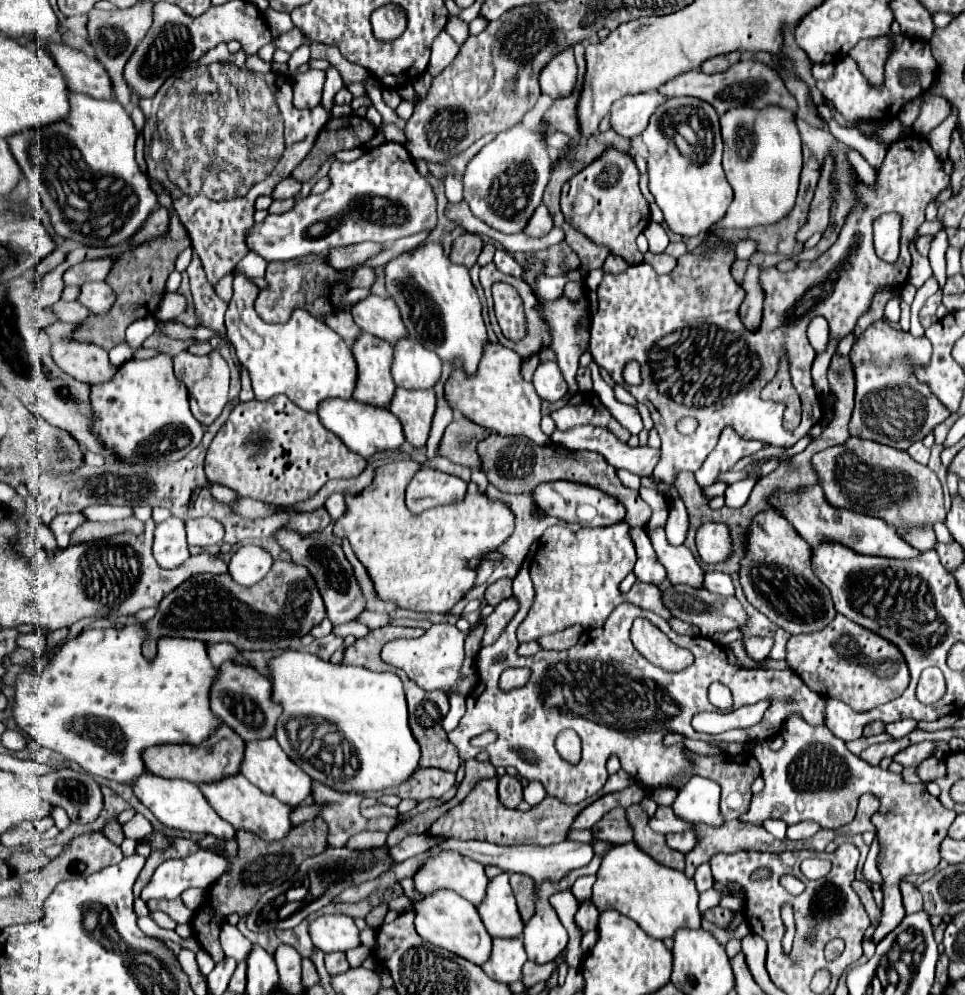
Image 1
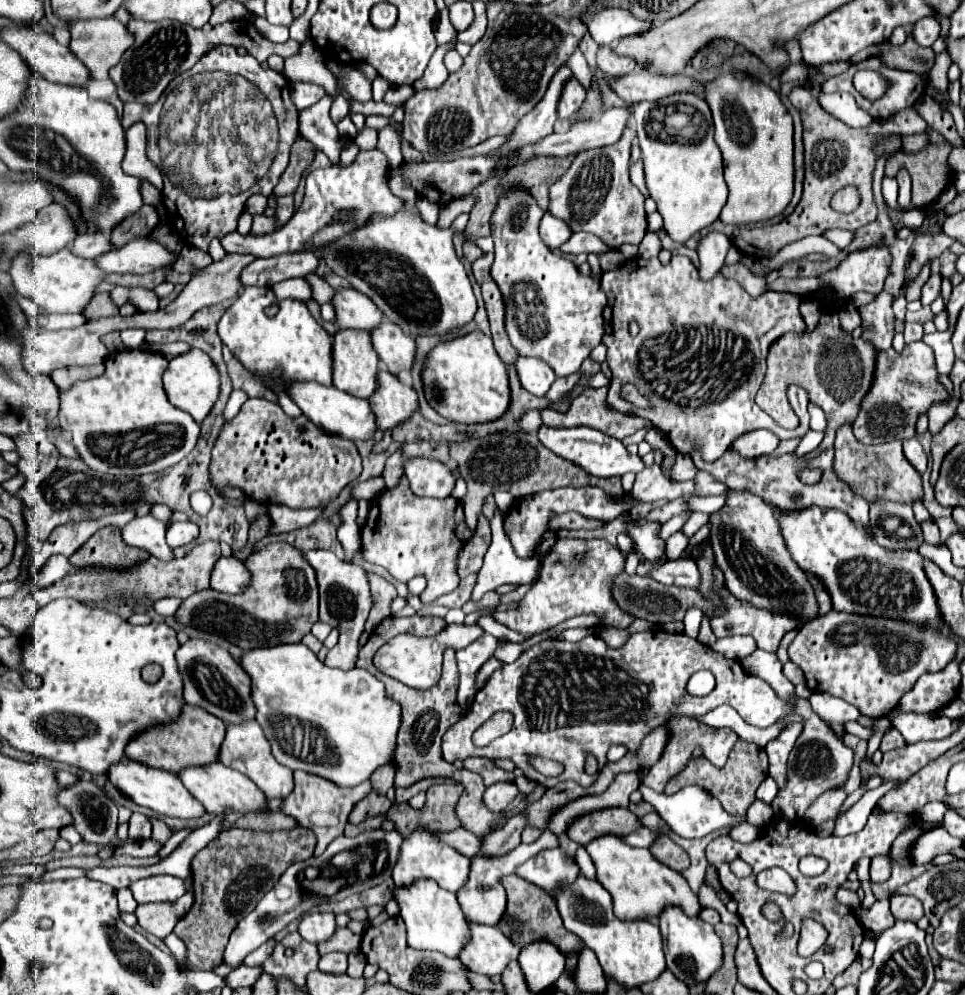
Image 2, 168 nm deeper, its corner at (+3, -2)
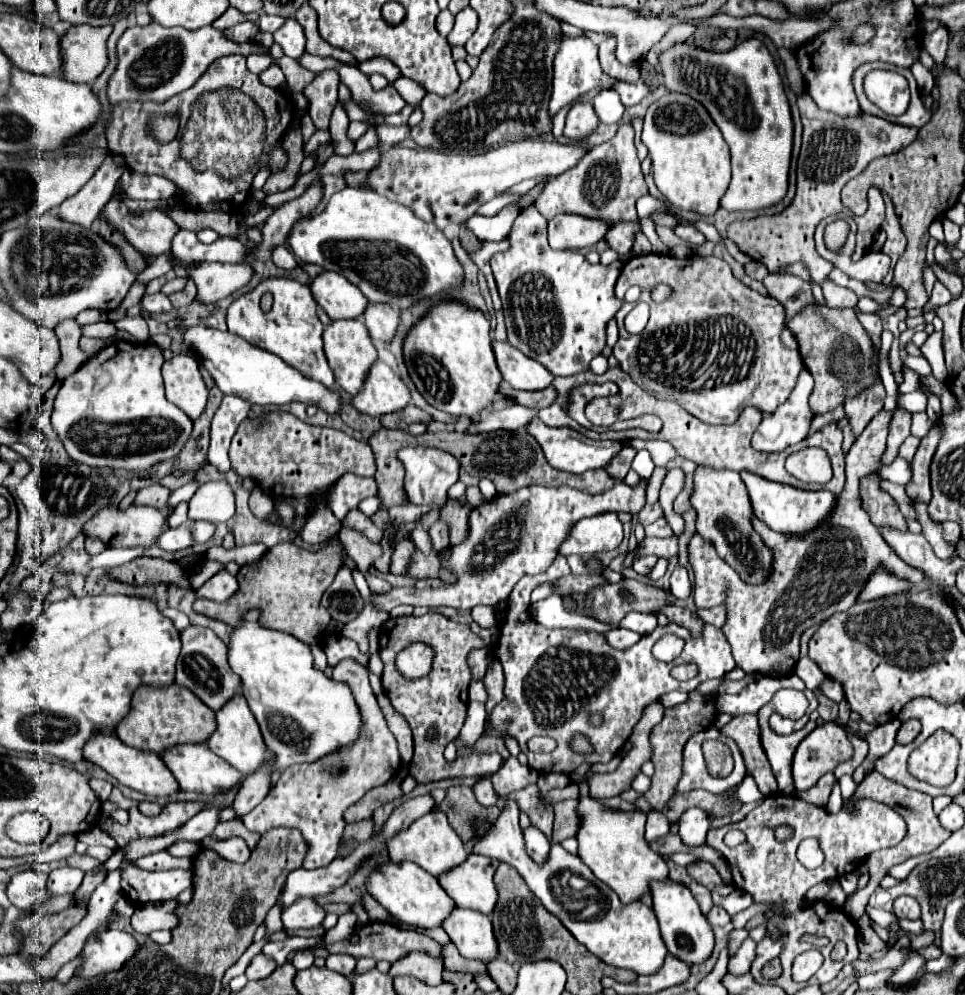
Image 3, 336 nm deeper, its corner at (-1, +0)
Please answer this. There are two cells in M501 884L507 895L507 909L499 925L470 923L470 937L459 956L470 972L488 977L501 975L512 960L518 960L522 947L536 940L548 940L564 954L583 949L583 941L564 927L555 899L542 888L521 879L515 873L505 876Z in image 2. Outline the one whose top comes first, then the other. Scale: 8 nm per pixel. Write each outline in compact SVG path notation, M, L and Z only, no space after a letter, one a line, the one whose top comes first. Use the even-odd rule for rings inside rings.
M515 873L505 876L501 884L507 895L507 909L505 909L503 919L499 921L498 927L508 939L514 940L522 947L536 940L548 940L555 944L556 948L559 948L560 953L564 954L574 949L577 951L583 949L583 941L564 927L555 899L548 896L542 888L521 879Z
M470 923L470 937L468 943L464 945L463 951L460 952L459 959L467 965L470 972L484 975L495 976L507 968L512 960L518 960L522 946L514 940L508 939L507 936L500 932L498 926Z

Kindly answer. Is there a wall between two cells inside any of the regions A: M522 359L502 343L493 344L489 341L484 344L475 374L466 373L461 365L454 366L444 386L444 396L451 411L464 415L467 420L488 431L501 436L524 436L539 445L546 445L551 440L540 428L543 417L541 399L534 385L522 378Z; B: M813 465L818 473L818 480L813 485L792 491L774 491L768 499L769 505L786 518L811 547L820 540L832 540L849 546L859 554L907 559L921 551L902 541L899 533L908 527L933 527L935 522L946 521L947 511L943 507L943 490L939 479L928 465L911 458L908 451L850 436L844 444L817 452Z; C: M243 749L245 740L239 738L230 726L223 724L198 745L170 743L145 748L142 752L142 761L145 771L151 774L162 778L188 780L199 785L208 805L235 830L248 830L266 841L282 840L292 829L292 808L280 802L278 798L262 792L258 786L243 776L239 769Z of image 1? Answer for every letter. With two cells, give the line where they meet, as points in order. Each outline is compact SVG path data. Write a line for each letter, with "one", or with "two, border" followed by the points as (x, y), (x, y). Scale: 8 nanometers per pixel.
A: one
B: two, border (818, 479), (825, 497), (834, 506), (880, 517), (899, 532)
C: two, border (239, 772), (225, 775), (216, 781), (198, 784)

